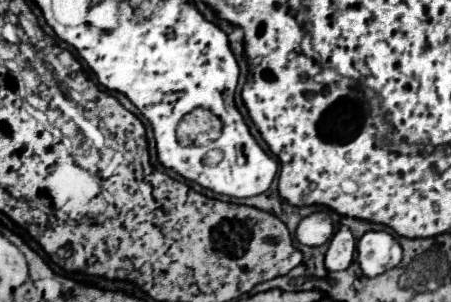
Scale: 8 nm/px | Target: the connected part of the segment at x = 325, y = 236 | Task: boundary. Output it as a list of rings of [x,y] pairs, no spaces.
[[[312,213],[300,221],[300,225],[296,229],[296,239],[302,245],[318,247],[318,245],[324,245],[326,241],[330,241],[332,233],[334,233],[334,227],[332,227],[330,217],[326,213]]]

